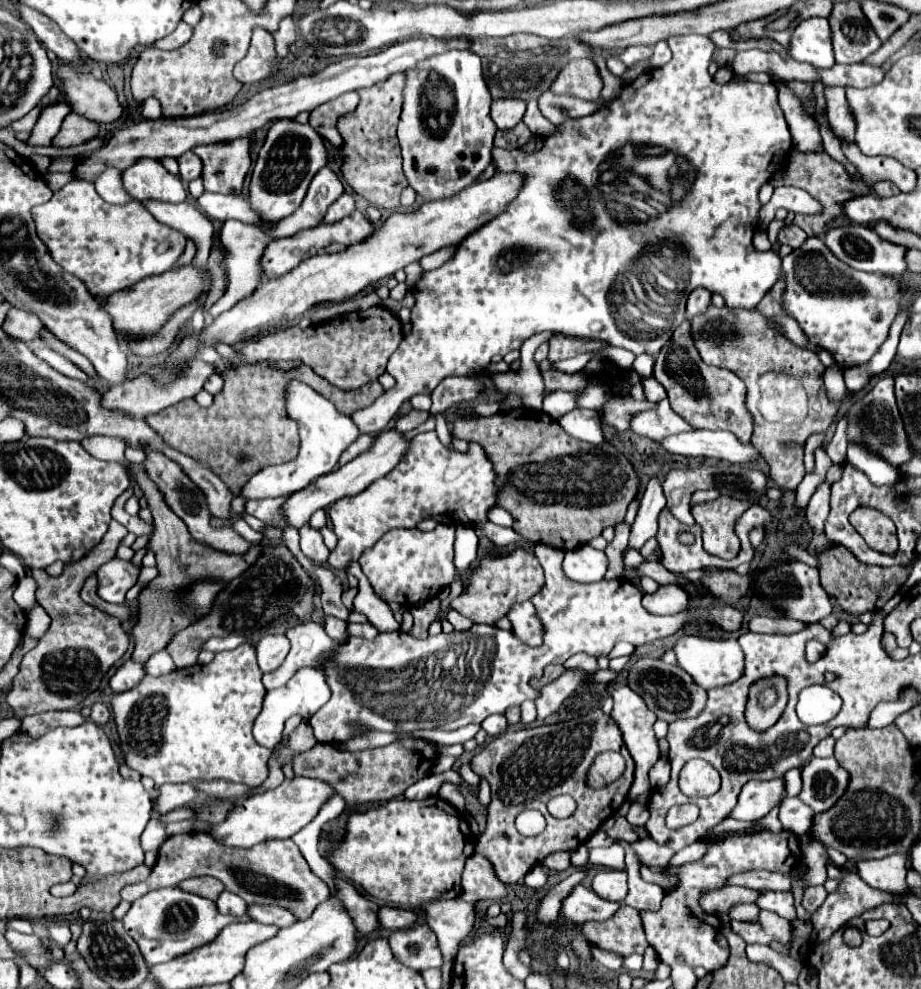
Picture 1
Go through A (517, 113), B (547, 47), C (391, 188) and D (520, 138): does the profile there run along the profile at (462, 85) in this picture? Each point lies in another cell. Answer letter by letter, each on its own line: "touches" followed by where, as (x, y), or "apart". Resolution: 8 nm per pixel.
A: touches (490, 115)
B: touches (482, 72)
C: touches (401, 97)
D: touches (493, 137)

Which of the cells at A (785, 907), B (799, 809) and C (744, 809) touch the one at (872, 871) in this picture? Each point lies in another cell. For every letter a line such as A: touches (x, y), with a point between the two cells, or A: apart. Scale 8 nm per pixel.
A: apart
B: apart
C: apart

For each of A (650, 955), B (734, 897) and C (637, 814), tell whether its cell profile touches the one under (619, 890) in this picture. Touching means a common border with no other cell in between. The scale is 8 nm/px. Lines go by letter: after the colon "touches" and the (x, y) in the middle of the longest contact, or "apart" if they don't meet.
A: apart
B: apart
C: apart

